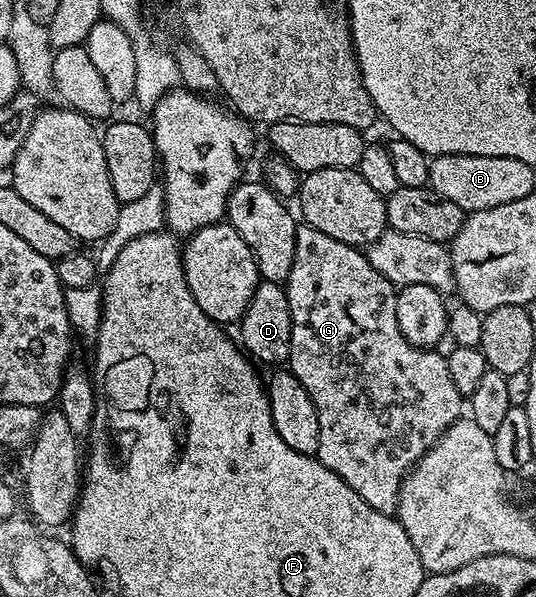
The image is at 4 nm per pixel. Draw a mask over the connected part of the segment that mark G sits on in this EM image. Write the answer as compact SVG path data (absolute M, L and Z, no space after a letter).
M299 226L296 233L296 257L292 261L292 273L288 273L284 286L288 297L288 309L292 313L292 349L288 370L298 378L300 385L304 385L304 389L308 389L308 397L312 397L316 413L320 417L320 449L316 456L317 462L325 465L327 471L335 477L348 481L348 485L356 489L356 493L364 497L364 501L372 505L374 511L378 511L383 517L393 516L398 510L398 497L402 494L402 484L405 483L407 475L437 445L438 438L464 415L464 396L452 381L446 355L441 350L417 347L408 342L404 333L400 333L400 325L396 321L398 291L394 284L388 282L380 273L376 273L376 269L372 269L372 265L359 248L344 245L344 241L336 241L336 237L320 233L320 229Z

